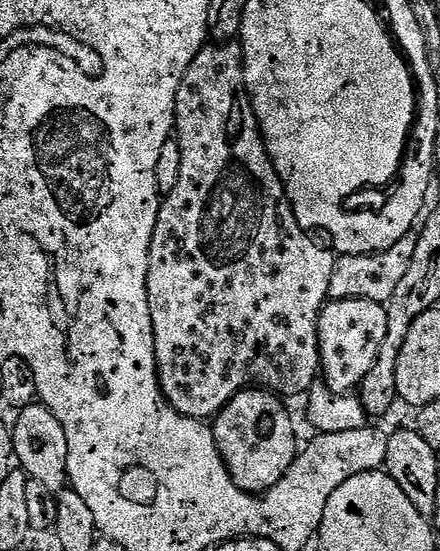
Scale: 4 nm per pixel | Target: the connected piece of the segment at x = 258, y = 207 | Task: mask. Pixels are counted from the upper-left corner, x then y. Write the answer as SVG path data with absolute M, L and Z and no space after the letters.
M224 41L220 47L212 47L206 45L198 53L198 57L193 61L192 68L188 71L188 76L184 79L183 86L180 87L180 92L176 98L176 129L175 134L180 135L180 180L176 183L176 188L172 192L167 192L166 198L163 200L160 209L160 221L156 226L156 237L153 242L151 269L148 276L148 298L152 302L152 316L156 331L156 357L158 362L158 370L160 373L161 387L164 390L164 396L176 411L181 411L186 417L191 419L199 419L201 421L211 420L213 417L220 414L228 403L231 402L236 395L249 389L263 389L269 393L275 393L281 397L289 397L288 395L300 395L303 391L308 391L316 383L316 375L321 374L322 364L320 361L320 312L324 310L329 302L328 290L332 287L332 274L336 271L337 256L331 250L319 247L318 244L312 243L313 236L305 229L305 227L296 220L296 214L293 213L291 206L286 198L284 190L284 182L280 180L280 175L276 171L276 167L272 164L272 158L268 155L268 149L264 142L264 136L260 134L260 124L256 121L256 112L254 110L253 100L250 98L250 92L246 85L246 77L244 76L244 48L239 42Z

